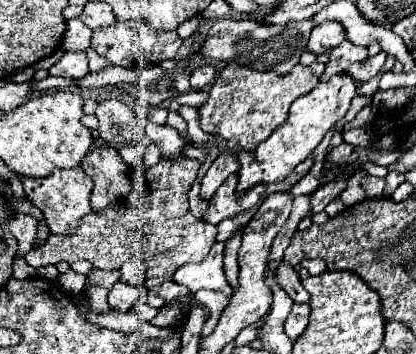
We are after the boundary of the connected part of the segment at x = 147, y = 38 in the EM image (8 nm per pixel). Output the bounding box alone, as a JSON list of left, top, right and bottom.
[91,20,183,68]

